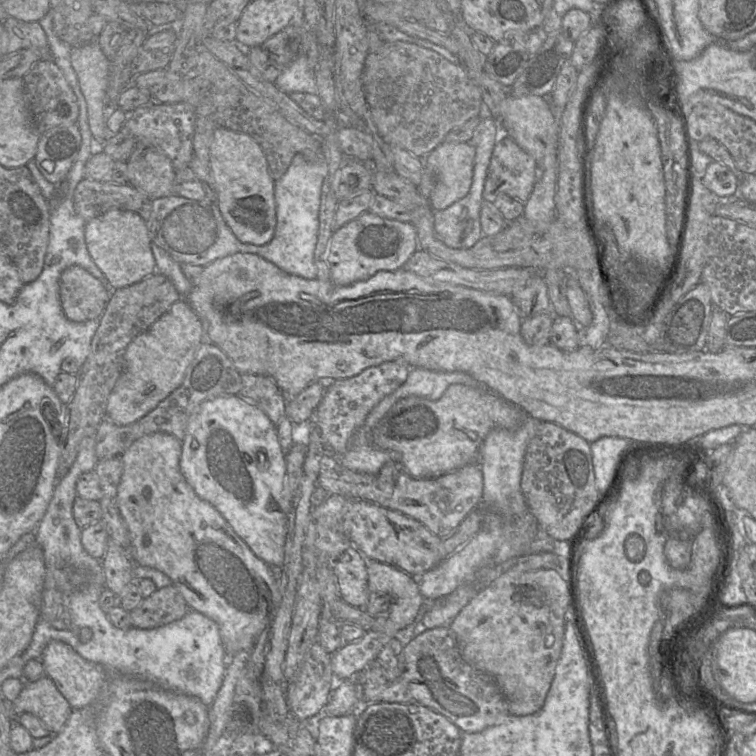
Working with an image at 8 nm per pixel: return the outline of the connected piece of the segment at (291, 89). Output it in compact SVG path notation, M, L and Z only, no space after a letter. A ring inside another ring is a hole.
M302 55L290 63L275 82L276 86L287 94L318 94L315 72L307 55Z

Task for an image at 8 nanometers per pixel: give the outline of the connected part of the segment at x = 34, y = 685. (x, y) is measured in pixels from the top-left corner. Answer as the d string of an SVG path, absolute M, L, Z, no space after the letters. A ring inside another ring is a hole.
M47 676L26 682L20 694L12 701L12 711L36 716L52 733L60 732L73 708Z

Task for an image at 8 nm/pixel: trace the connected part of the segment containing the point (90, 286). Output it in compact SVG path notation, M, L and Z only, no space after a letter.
M79 266L62 272L59 288L63 312L73 322L99 318L110 296L101 281Z

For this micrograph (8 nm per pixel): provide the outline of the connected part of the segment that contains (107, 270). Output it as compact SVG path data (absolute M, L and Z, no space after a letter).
M121 209L108 210L87 221L84 234L91 259L113 288L129 286L156 273L147 222L137 213Z

